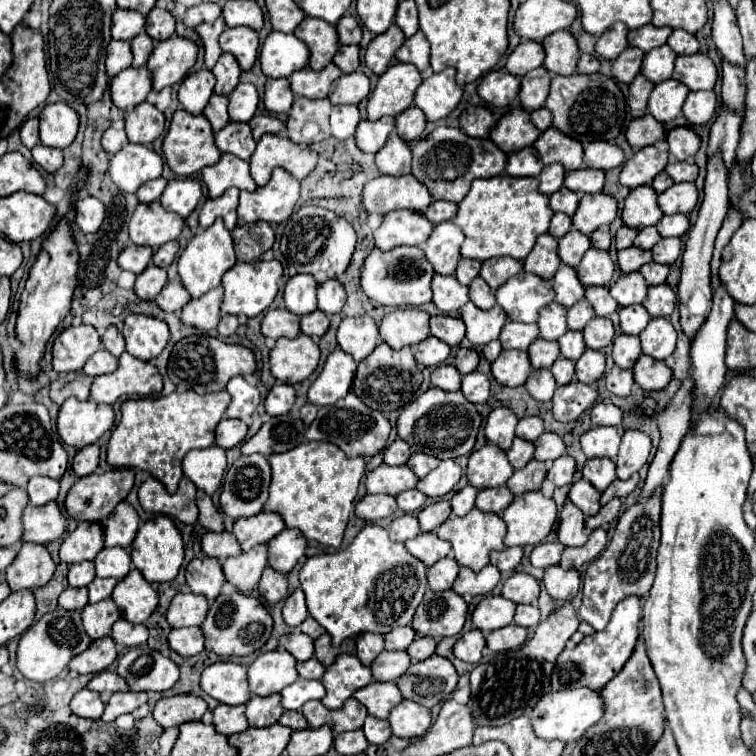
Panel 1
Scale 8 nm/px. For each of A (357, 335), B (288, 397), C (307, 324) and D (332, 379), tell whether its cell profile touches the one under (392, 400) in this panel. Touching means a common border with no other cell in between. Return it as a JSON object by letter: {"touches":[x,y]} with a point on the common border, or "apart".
{"A":{"touches":[370,352]},"B":"apart","C":"apart","D":{"touches":[354,376]}}

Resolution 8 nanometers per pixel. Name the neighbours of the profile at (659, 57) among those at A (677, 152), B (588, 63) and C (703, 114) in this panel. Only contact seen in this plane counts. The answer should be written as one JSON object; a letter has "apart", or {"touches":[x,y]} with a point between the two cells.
{"A":"apart","B":"apart","C":"apart"}

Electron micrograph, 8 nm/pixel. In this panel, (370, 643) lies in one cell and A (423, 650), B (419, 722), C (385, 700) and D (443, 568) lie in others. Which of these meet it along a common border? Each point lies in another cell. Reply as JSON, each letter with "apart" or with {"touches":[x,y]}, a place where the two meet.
{"A":"apart","B":"apart","C":"apart","D":"apart"}

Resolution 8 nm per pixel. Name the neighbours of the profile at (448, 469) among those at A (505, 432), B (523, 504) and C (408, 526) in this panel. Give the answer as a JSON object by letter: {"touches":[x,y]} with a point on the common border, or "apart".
{"A":"apart","B":"apart","C":"apart"}

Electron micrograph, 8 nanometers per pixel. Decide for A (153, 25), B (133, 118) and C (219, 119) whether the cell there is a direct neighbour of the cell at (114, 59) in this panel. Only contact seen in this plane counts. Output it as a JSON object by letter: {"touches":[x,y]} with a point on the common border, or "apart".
{"A":"apart","B":"apart","C":"apart"}

